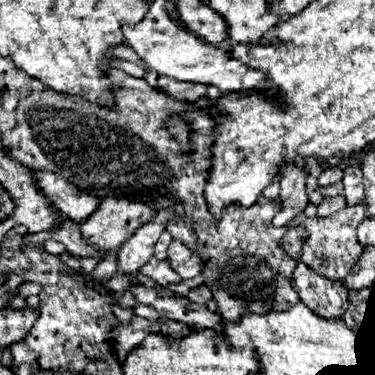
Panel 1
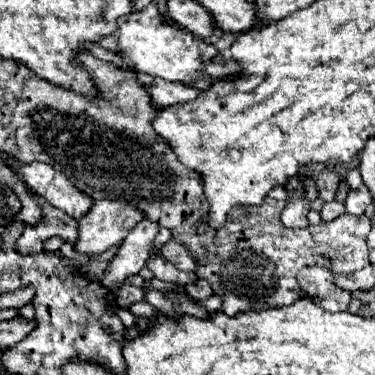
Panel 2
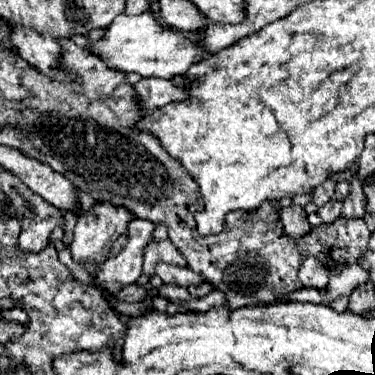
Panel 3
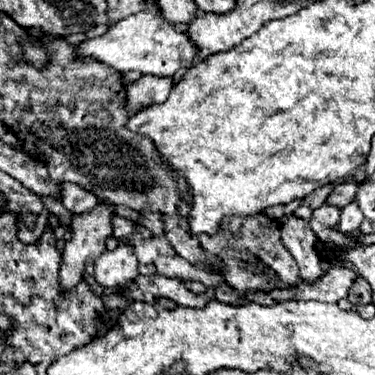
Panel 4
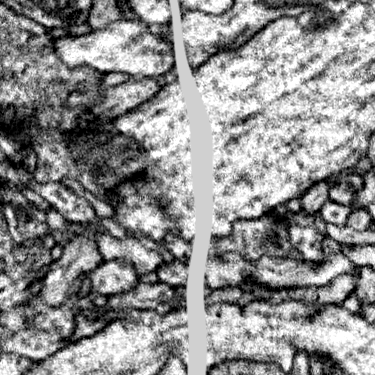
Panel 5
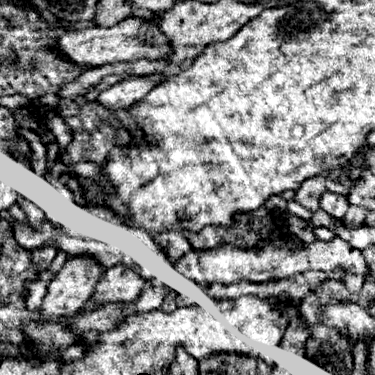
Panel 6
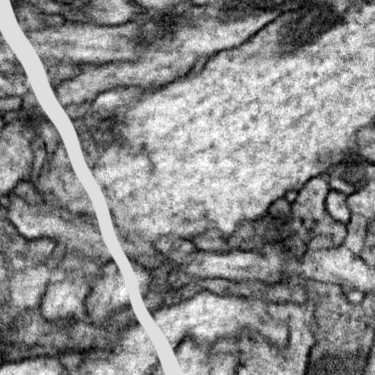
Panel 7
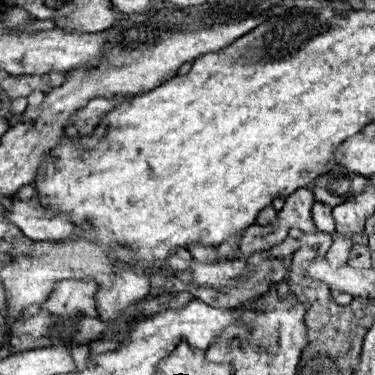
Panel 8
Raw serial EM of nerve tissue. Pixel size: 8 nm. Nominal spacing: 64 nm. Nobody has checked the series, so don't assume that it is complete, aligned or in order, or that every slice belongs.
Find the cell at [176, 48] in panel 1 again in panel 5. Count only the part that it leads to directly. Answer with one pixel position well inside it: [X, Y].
[127, 46]

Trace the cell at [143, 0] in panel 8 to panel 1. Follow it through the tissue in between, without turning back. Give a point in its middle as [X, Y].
[203, 22]

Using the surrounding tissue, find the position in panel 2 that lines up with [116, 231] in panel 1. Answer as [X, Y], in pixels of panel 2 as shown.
[116, 229]

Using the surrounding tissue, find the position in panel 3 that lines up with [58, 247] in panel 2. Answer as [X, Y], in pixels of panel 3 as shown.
[58, 247]

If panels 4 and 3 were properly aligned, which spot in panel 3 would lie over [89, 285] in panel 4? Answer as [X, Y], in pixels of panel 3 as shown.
[92, 289]

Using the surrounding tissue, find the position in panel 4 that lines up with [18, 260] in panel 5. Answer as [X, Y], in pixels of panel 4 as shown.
[24, 256]

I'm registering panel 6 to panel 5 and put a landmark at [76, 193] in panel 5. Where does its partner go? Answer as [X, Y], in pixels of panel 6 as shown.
[95, 180]

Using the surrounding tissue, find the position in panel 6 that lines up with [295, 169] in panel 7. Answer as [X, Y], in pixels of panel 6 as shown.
[292, 170]

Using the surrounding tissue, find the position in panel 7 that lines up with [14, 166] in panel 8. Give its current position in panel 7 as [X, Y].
[10, 161]

